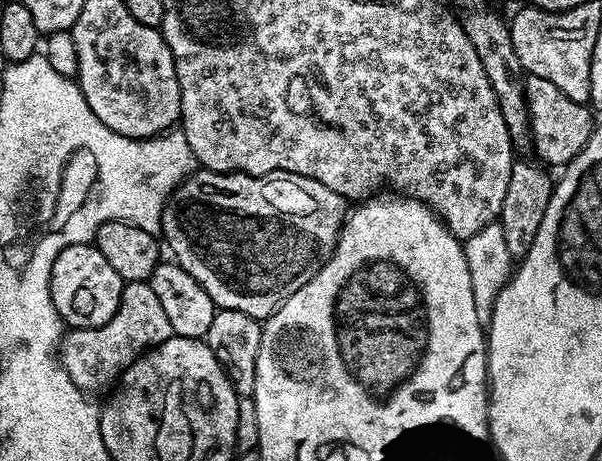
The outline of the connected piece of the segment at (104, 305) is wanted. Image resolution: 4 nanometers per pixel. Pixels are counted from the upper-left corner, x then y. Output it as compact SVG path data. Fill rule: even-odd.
M92 243L67 246L55 258L55 266L51 266L51 302L55 302L55 310L70 329L98 328L111 322L119 310L125 286L126 281L115 274L107 258Z

